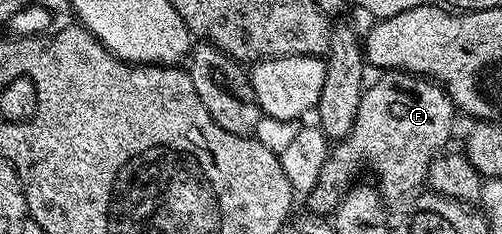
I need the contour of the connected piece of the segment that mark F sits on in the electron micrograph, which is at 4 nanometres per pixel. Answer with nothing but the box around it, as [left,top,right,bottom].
[307,70,455,213]

